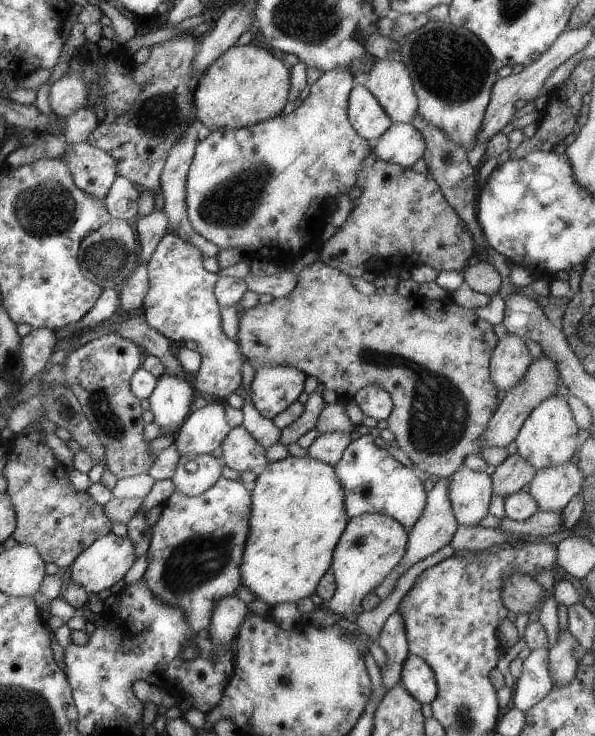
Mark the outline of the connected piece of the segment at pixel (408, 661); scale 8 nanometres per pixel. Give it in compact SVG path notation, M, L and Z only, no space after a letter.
M407 655L401 667L401 685L420 705L430 704L437 685L433 671L419 656Z

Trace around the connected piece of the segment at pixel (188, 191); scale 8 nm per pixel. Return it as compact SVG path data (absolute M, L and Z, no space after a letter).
M333 68L329 72L320 72L317 80L311 84L308 96L304 100L299 100L291 113L284 115L281 112L266 121L255 122L251 126L236 129L212 129L203 140L197 141L185 177L185 208L191 228L220 249L236 248L251 260L270 260L278 266L285 265L288 261L292 263L303 252L312 249L319 242L323 225L320 211L325 205L325 200L327 198L336 199L341 194L349 194L351 188L355 187L355 180L359 176L359 164L370 151L371 143L355 132L346 115L347 98L355 83L353 74L347 68Z

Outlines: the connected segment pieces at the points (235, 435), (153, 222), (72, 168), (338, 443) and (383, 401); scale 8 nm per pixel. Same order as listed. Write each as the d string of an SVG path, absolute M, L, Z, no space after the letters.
M243 425L230 428L221 444L225 466L244 472L245 470L259 471L268 463L265 459L265 449L257 440L251 438Z
M155 208L145 214L145 216L138 216L135 222L135 234L139 243L140 251L138 252L138 262L147 264L157 242L165 234L167 228L167 216L165 212Z
M85 141L79 144L65 143L61 158L79 190L99 200L105 198L107 189L117 175L112 156Z
M327 432L320 433L306 448L307 456L321 460L325 464L337 464L347 444L353 435L349 432Z
M367 384L367 386L359 388L352 399L359 406L362 414L370 416L376 421L386 420L394 407L389 394L375 384Z

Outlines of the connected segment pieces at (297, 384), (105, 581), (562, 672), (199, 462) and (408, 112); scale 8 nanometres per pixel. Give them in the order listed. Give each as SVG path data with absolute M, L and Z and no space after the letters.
M265 366L255 368L255 374L249 384L248 395L251 406L265 419L272 419L292 402L303 390L306 376L291 366Z
M109 531L105 536L100 536L87 545L83 552L79 552L75 556L75 560L68 567L70 571L69 582L77 584L81 590L85 590L86 594L99 594L102 590L107 590L115 582L121 580L135 559L133 542L125 536L120 538Z
M564 620L559 624L556 643L548 647L548 670L553 680L552 686L566 684L575 674L578 663L573 657L573 649L579 644L567 630Z
M210 453L180 456L170 478L174 492L183 496L197 496L219 480L222 468Z
M375 60L360 83L371 92L392 123L411 122L417 112L417 98L402 61Z

